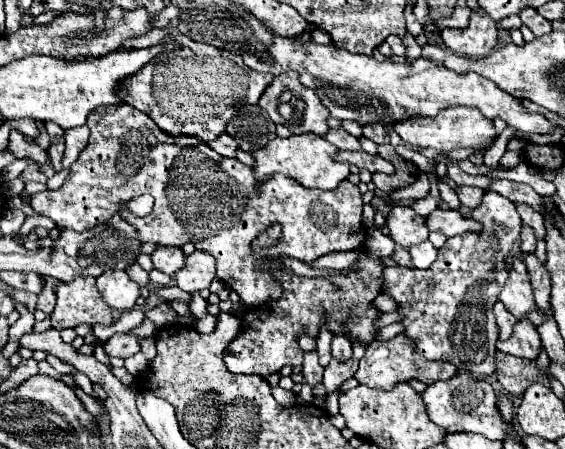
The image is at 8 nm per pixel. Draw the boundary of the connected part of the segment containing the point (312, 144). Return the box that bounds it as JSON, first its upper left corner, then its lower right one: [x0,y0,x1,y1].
[252,135,350,191]

